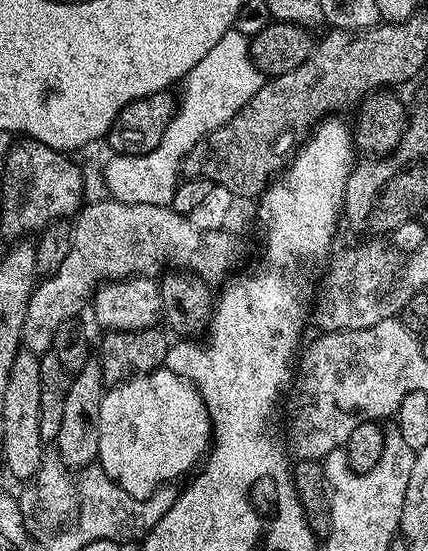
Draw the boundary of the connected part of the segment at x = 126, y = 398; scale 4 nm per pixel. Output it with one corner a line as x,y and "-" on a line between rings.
160,369
148,375
134,375
132,379
114,384
104,394
97,463
125,493
135,499
148,499
158,487
174,484
174,479
186,476
206,456
212,439
211,418
199,390
185,377

